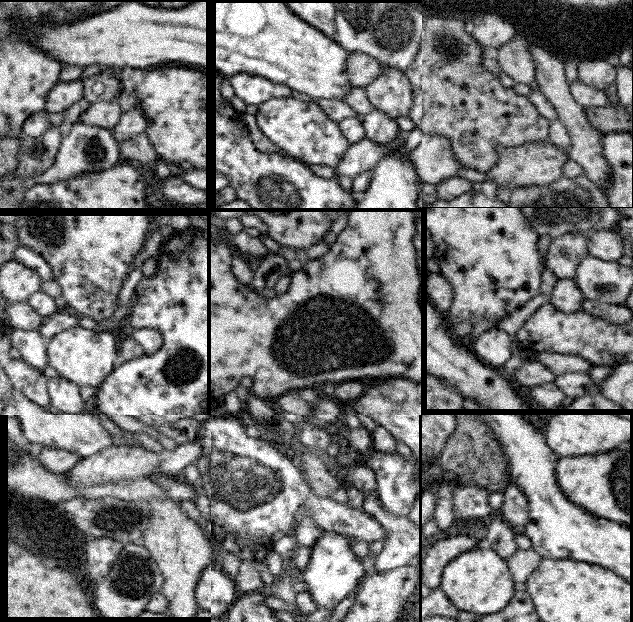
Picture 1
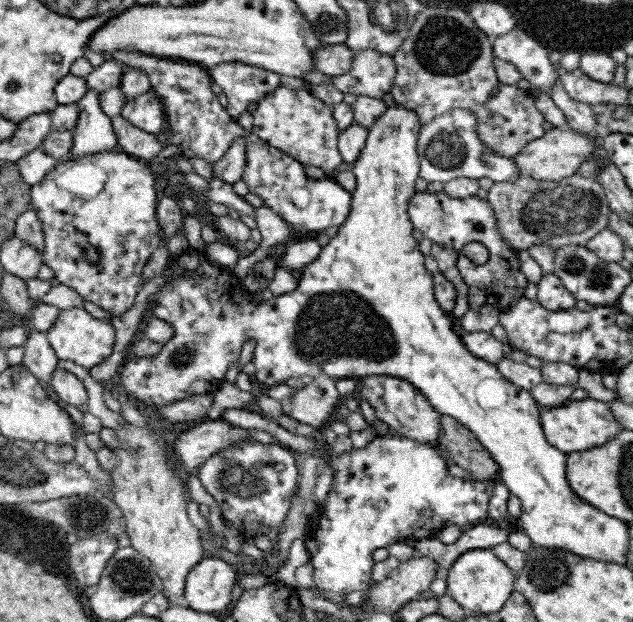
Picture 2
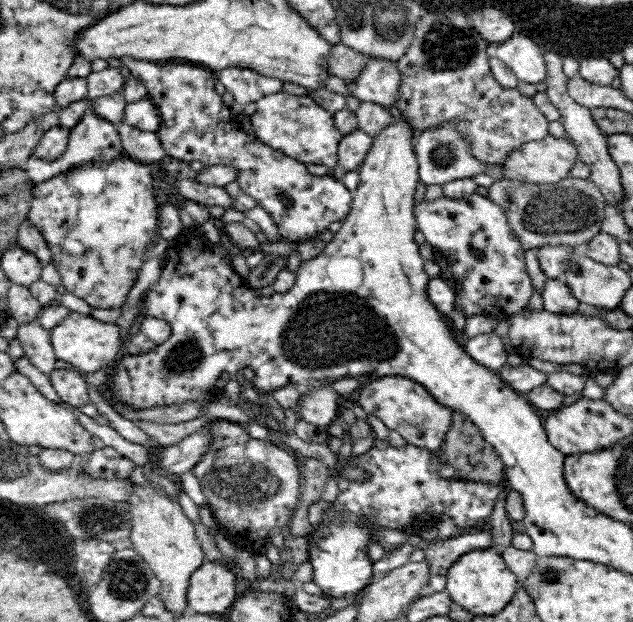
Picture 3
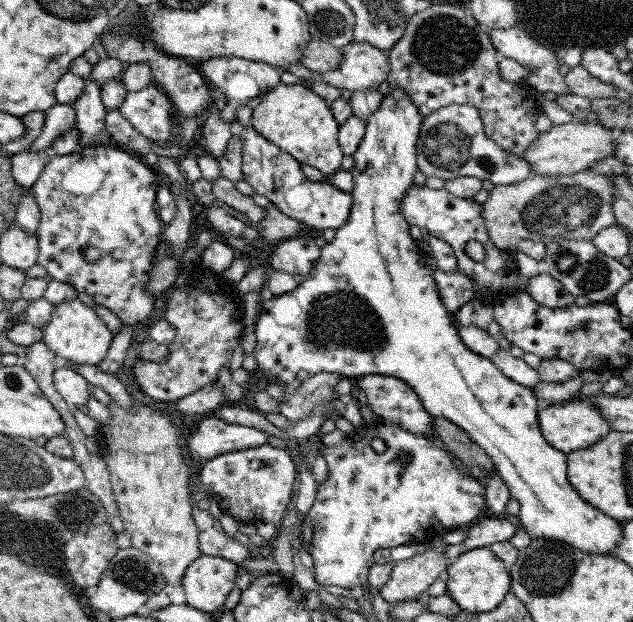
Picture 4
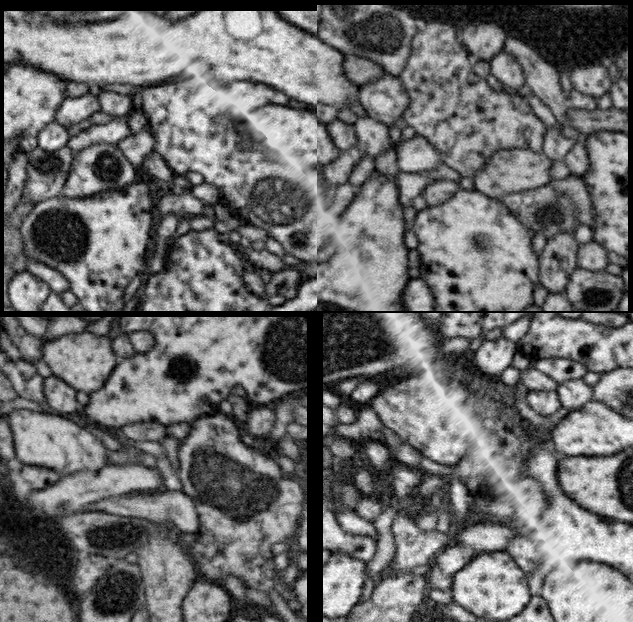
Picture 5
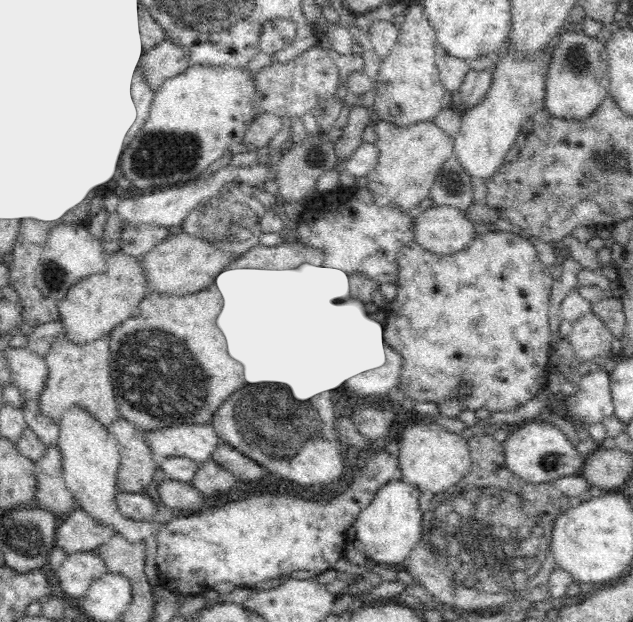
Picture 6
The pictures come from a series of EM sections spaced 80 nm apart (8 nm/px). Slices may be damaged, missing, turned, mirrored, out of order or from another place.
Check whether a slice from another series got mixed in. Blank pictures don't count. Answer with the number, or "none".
6

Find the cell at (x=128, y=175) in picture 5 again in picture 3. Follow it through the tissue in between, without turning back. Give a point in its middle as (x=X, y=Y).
(x=93, y=139)

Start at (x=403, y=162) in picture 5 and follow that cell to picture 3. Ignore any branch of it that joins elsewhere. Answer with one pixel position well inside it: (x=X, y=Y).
(x=442, y=156)

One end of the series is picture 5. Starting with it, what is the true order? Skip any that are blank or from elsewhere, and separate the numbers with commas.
5, 1, 3, 2, 4

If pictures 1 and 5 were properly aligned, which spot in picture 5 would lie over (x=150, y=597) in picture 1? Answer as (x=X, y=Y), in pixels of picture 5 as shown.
(x=136, y=611)

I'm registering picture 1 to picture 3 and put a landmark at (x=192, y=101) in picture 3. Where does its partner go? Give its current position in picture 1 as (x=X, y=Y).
(x=186, y=103)

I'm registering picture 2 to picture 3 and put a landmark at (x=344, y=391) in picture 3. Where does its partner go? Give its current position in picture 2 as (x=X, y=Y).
(x=344, y=391)

